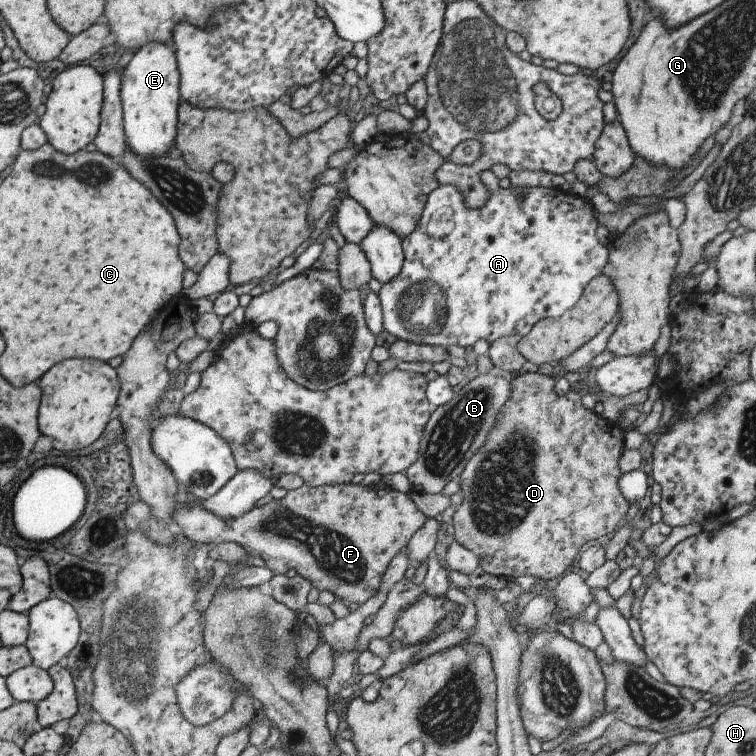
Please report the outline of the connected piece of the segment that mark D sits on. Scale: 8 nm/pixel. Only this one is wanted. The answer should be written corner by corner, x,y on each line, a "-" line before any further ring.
554,373
518,374
510,381
511,393
509,399
497,412
495,423
490,432
487,432
483,445
478,452
471,456
471,459
461,470
461,476
458,480
462,489
464,499
459,507
456,508
453,515
453,525
455,530
455,539
471,550
478,558
482,570
495,577
504,577
514,580
518,576
536,576
542,580
558,578
571,570
574,566
576,556
580,554
580,548
590,542
590,540
601,540
606,534
610,534
618,526
622,518
631,510
631,504
622,496
618,488
618,479
623,473
621,471
619,460
624,449
624,437
622,426
618,422
611,423
604,420
594,410
586,409
582,405
582,394
578,391
570,390
563,396
554,391
554,385
558,380
558,375

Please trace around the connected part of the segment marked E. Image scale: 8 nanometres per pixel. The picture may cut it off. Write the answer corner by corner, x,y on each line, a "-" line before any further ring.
147,42
134,53
122,72
121,105
125,139
132,151
143,157
172,152
177,135
177,110
182,102
180,74
174,47
170,43

